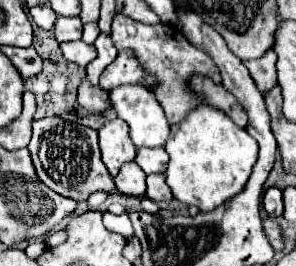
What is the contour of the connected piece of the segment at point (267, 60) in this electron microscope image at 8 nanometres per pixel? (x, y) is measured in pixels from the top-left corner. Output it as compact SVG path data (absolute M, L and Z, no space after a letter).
M274 48L266 50L266 54L262 58L256 60L246 60L244 66L250 70L258 90L264 94L270 90L270 86L276 84L276 54Z

